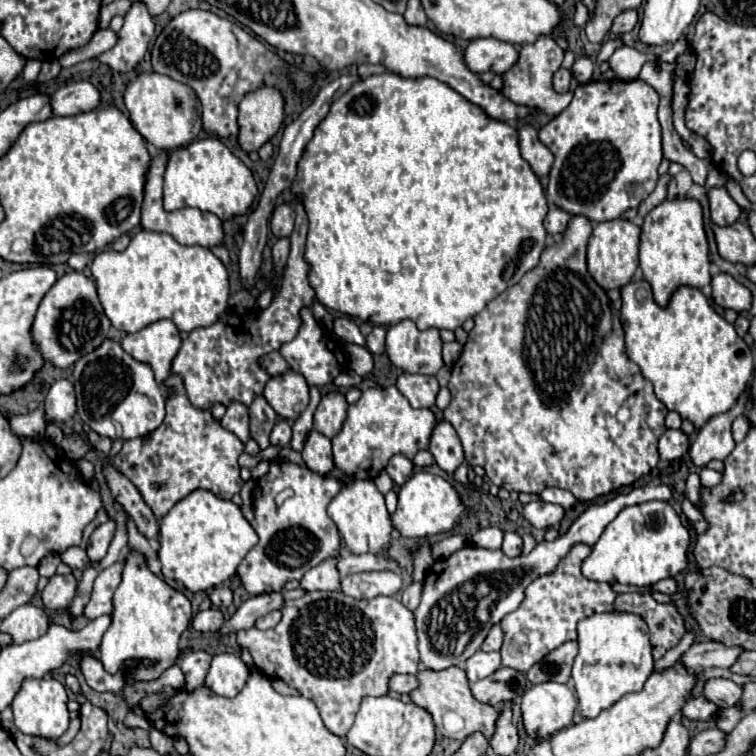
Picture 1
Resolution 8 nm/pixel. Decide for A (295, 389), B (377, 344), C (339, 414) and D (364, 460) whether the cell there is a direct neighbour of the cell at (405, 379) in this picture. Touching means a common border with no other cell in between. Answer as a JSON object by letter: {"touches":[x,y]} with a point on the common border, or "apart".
{"A":"apart","B":"apart","C":"apart","D":{"touches":[408,400]}}

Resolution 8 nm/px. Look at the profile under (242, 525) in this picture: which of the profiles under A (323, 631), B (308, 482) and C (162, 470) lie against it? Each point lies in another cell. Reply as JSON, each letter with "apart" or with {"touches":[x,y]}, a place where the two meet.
{"A":"apart","B":{"touches":[251,548]},"C":{"touches":[193,491]}}

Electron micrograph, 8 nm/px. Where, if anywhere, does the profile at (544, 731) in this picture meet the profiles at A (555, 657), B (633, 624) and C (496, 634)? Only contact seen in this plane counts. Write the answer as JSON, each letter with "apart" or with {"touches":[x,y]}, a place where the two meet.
{"A":{"touches":[550,680]},"B":{"touches":[576,697]},"C":"apart"}

